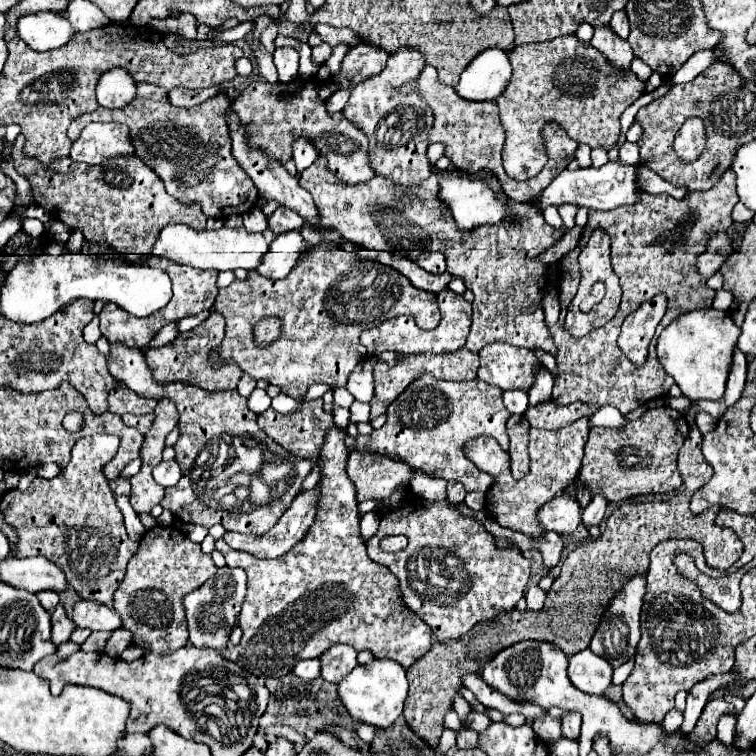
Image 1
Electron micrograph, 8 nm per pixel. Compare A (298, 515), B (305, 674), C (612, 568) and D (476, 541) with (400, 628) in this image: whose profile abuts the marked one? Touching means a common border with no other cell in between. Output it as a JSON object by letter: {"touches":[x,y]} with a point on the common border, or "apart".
{"A":{"touches":[289,549]},"B":{"touches":[304,659]},"C":{"touches":[422,656]},"D":{"touches":[399,591]}}

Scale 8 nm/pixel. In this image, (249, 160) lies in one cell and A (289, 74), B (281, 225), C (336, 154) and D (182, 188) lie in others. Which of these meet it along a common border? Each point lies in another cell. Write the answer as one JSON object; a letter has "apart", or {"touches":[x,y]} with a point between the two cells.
{"A":"apart","B":{"touches":[294,211]},"C":{"touches":[247,136]},"D":{"touches":[235,157]}}

